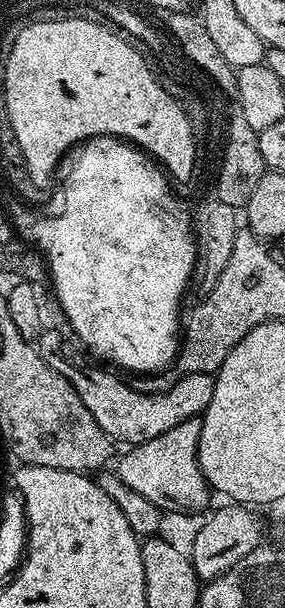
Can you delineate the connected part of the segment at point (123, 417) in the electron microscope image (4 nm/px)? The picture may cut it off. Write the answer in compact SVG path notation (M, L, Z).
M57 342L50 344L45 355L48 365L52 365L52 369L56 369L56 373L67 379L76 393L80 393L80 401L88 405L88 413L96 417L96 425L100 425L111 440L118 442L119 439L125 445L147 443L160 437L160 433L168 433L168 429L176 429L176 425L184 421L199 418L208 409L208 401L212 401L214 375L192 373L175 378L175 383L167 391L137 391L106 371L89 371L86 367L69 363L59 347Z

